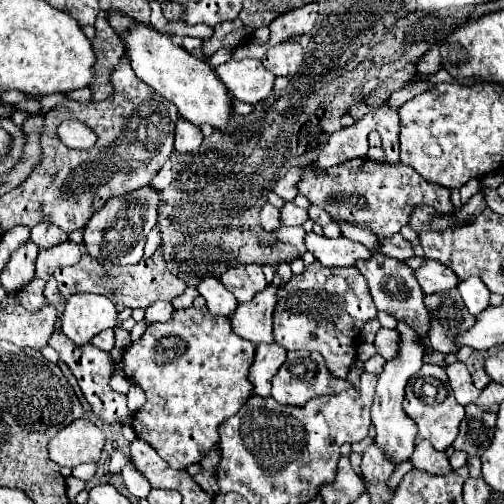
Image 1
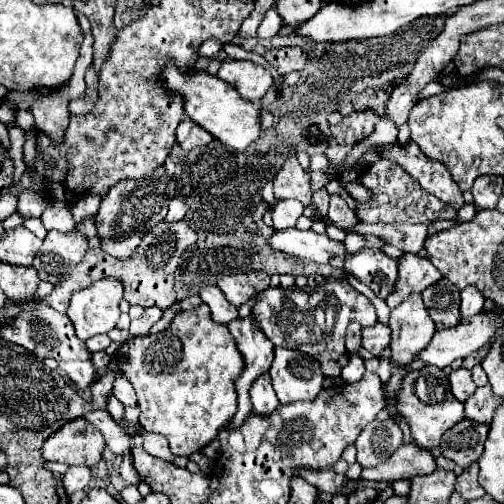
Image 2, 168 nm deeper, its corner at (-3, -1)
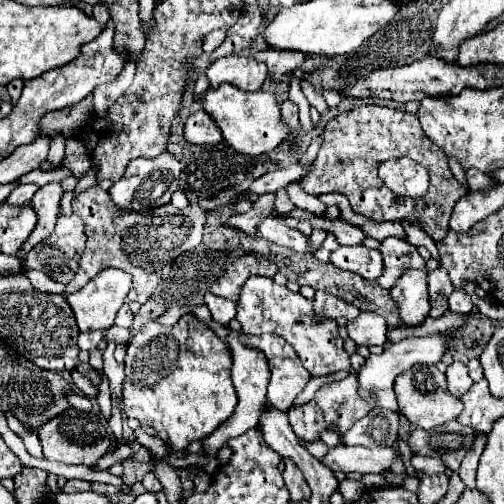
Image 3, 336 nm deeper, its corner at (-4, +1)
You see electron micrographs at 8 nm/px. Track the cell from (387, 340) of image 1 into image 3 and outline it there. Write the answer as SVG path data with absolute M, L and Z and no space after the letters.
M360 312L354 320L348 320L346 324L348 328L348 336L356 342L356 344L364 344L364 346L372 346L372 344L384 344L386 342L386 322L382 320L382 316L374 314L374 312Z

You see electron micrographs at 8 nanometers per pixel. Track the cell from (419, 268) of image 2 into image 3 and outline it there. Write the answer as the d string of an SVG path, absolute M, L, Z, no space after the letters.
M386 238L380 242L380 252L382 252L382 262L384 262L384 272L378 276L378 284L386 290L394 286L398 276L408 270L408 268L426 268L424 258L418 254L416 246L408 244L406 240L400 238Z

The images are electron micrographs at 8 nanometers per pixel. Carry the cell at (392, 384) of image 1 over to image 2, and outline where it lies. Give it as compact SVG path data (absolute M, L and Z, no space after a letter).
M413 294L409 296L401 306L397 306L393 312L391 312L391 318L389 318L389 328L393 330L393 336L391 336L391 378L383 384L383 396L385 396L385 408L389 410L391 418L393 420L403 420L403 416L399 414L397 410L397 390L401 388L401 382L403 378L411 372L411 362L417 360L417 354L421 354L421 350L425 350L425 346L429 346L433 334L435 334L435 326L433 326L433 320L429 318L425 306L423 306L423 300L419 294Z

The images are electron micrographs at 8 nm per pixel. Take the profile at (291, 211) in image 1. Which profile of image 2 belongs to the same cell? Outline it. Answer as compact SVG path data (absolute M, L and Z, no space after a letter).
M279 200L273 206L273 228L275 230L289 230L295 226L297 218L303 214L303 206L301 202L293 202L293 200Z

